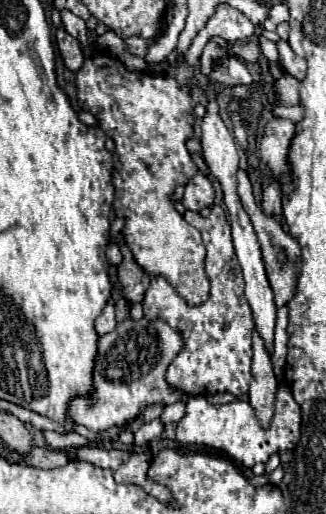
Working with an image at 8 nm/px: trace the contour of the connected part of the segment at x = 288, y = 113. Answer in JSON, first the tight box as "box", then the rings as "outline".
{"box":[272,105,304,123],"outline":[[[294,105],[294,107],[274,107],[272,109],[272,113],[276,115],[276,117],[280,117],[280,119],[290,119],[292,123],[298,123],[298,121],[302,121],[302,117],[304,117],[304,109],[300,107],[300,105]]]}

